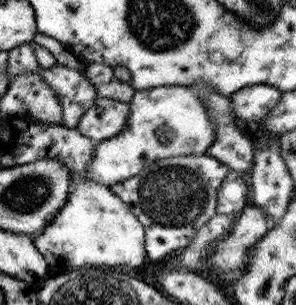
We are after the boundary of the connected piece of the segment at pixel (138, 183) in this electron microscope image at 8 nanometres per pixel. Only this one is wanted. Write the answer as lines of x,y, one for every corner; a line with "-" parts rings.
205,154
162,158
148,164
139,174
116,182
108,189
128,206
141,223
144,230
144,249
147,260
159,261
169,252
185,248
199,228
216,213
216,192
228,170
229,168
222,162

